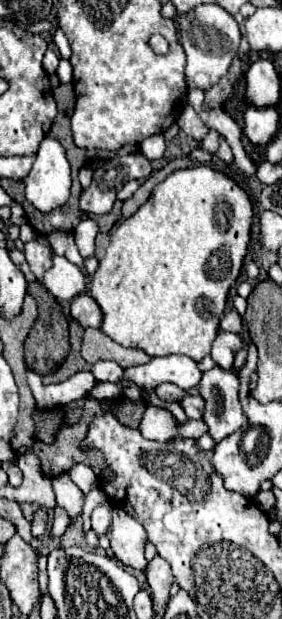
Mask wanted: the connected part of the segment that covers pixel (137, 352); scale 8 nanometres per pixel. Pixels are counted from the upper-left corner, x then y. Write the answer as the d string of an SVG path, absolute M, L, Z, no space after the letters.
M85 329L83 337L83 347L81 355L87 363L97 363L97 361L115 361L123 369L131 365L141 365L149 361L149 355L143 353L141 349L125 349L119 343L111 341L101 329Z

